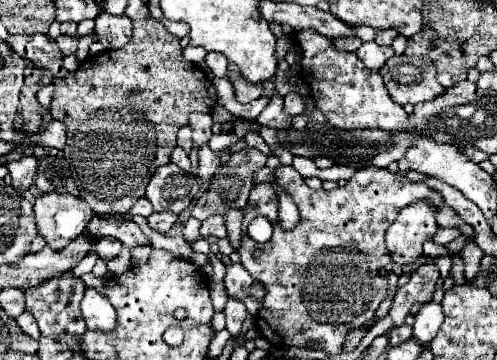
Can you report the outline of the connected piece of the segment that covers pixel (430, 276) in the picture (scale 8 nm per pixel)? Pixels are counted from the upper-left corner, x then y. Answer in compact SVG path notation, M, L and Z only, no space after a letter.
M426 263L416 273L412 273L410 281L404 287L400 287L394 297L394 305L390 309L390 317L392 317L394 325L404 323L404 319L410 313L410 307L414 303L432 301L432 293L434 293L434 285L436 285L438 277L440 277L440 273L434 263Z

